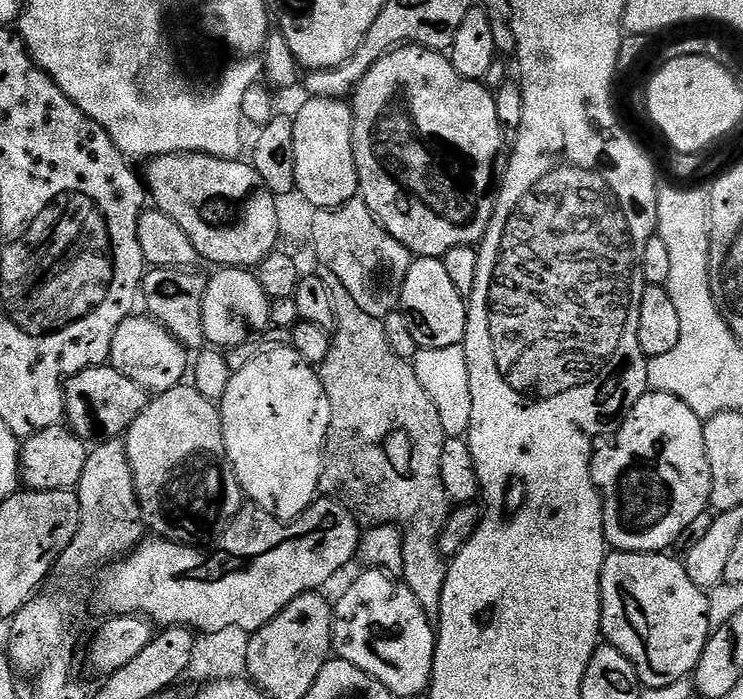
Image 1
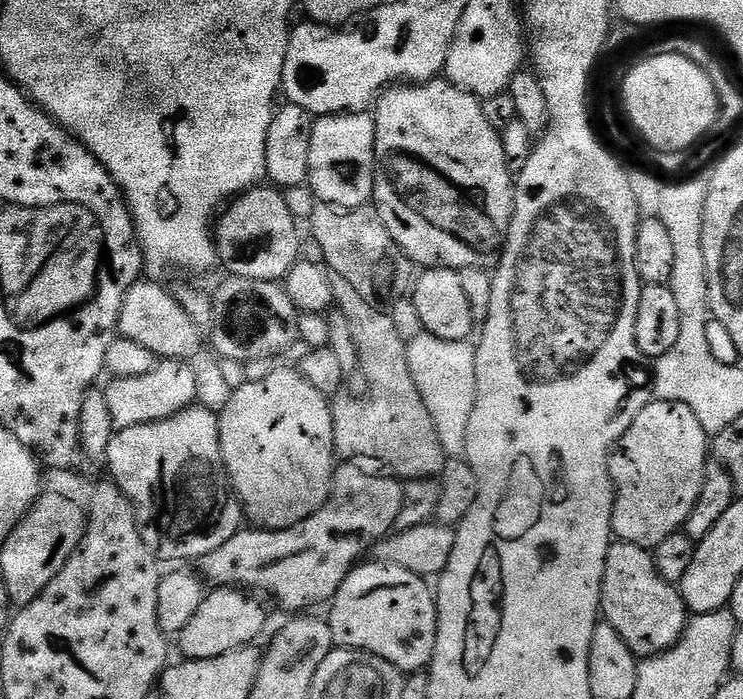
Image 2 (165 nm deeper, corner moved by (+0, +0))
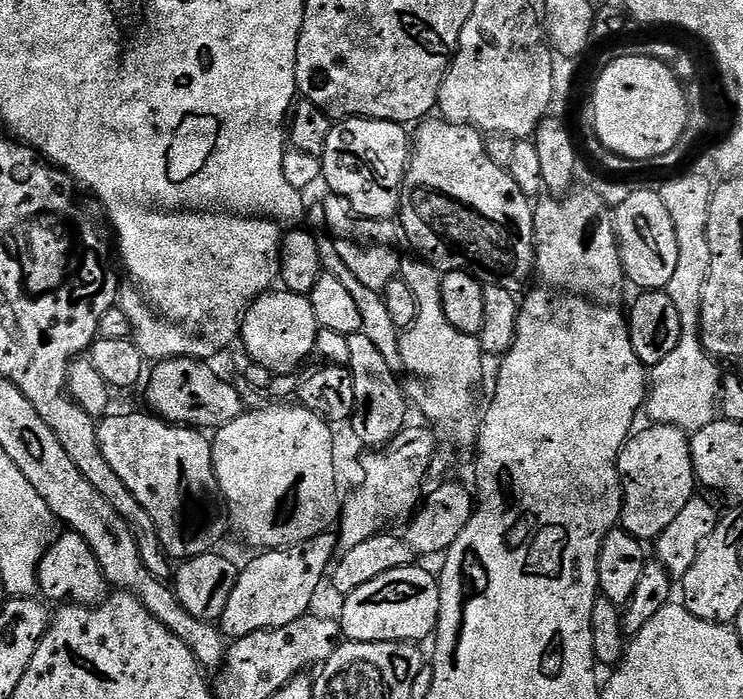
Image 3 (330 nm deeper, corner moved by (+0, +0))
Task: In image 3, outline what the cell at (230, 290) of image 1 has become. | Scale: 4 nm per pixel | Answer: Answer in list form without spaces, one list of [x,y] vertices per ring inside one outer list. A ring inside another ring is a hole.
[[[269,290],[253,300],[240,321],[239,343],[251,363],[266,366],[277,376],[295,373],[296,367],[316,351],[320,323],[314,318],[314,306],[307,296],[287,290]]]

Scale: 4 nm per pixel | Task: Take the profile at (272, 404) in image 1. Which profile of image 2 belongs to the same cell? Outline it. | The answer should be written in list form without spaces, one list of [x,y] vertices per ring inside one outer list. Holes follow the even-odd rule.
[[[278,368],[270,378],[262,378],[260,382],[247,382],[241,388],[233,391],[229,404],[219,413],[220,417],[220,445],[224,455],[224,464],[228,468],[228,479],[232,482],[232,487],[236,489],[236,495],[240,498],[240,503],[244,506],[244,511],[249,517],[256,519],[255,523],[265,530],[275,530],[277,528],[289,528],[314,514],[324,505],[328,498],[328,490],[332,486],[332,474],[334,463],[334,445],[332,443],[332,410],[329,401],[306,378],[300,376],[299,371],[292,368]]]

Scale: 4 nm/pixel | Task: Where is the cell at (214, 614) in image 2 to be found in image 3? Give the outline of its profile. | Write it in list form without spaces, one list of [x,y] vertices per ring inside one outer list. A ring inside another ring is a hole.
[[[325,530],[312,540],[304,544],[296,544],[293,548],[273,548],[261,551],[248,565],[240,568],[240,577],[236,579],[234,591],[230,593],[230,602],[226,602],[226,610],[218,621],[223,635],[228,638],[239,638],[249,636],[255,632],[274,630],[282,626],[290,626],[298,618],[309,615],[309,608],[314,598],[314,590],[318,584],[326,580],[333,563],[334,555],[338,548],[338,540],[331,531]]]

